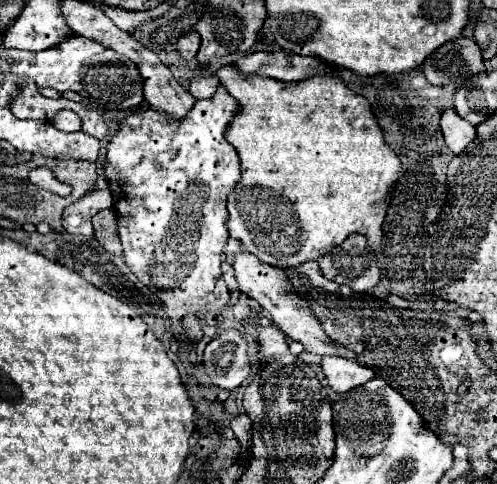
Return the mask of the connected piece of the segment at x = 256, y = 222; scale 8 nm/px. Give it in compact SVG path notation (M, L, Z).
M223 66L217 76L241 106L227 130L227 140L241 158L241 180L227 200L227 228L231 238L241 240L261 262L279 268L319 260L355 232L367 236L369 246L379 246L391 190L401 174L401 160L383 142L383 130L367 100L355 96L337 70L299 82L241 76L229 66Z

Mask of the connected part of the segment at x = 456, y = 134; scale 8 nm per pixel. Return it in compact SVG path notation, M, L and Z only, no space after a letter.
M445 108L443 116L441 116L441 132L445 136L449 150L453 150L455 154L463 152L467 148L467 144L471 144L471 140L475 140L475 126L467 124L463 118L459 118L453 108Z

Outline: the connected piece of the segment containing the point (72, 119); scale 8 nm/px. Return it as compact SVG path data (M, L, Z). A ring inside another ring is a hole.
M63 110L59 112L57 116L53 116L51 124L63 132L77 132L81 130L81 122L79 122L79 116L75 116L75 112L69 112L69 110Z

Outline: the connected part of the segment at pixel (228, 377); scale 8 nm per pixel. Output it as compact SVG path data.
M231 328L219 334L205 346L203 366L213 384L233 390L251 372L251 362L247 356L249 344L241 330Z

